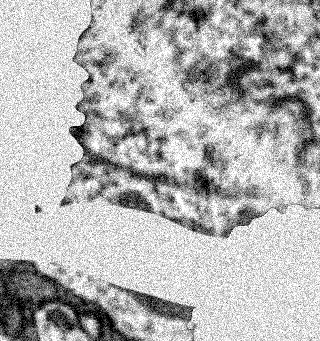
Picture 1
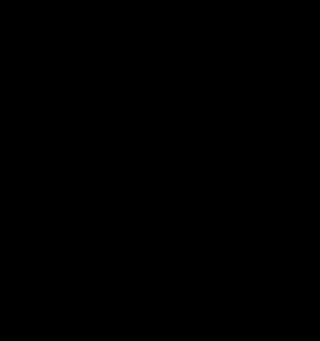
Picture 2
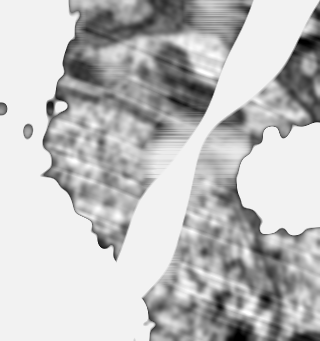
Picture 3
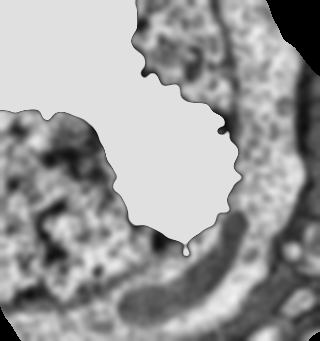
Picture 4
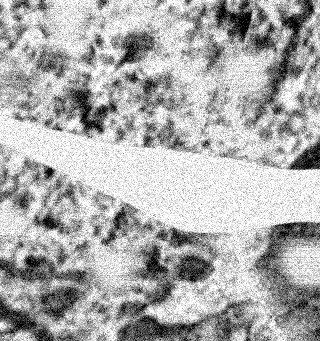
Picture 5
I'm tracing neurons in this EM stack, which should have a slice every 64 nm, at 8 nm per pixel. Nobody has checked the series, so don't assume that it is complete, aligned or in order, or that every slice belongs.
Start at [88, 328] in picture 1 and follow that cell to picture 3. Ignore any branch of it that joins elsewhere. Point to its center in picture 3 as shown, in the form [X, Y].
[310, 64]

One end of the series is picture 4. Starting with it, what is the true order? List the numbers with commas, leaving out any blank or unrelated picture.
4, 1, 5, 3

